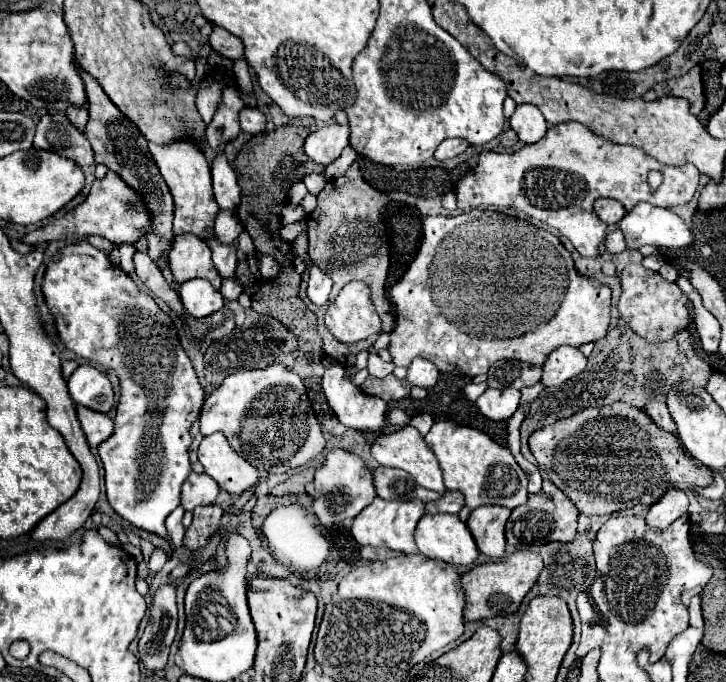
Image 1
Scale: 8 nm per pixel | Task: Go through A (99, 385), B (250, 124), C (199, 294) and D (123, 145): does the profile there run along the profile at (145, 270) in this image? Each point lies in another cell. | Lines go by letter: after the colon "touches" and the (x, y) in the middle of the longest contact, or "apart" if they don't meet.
A: apart
B: apart
C: touches (179, 297)
D: touches (151, 258)

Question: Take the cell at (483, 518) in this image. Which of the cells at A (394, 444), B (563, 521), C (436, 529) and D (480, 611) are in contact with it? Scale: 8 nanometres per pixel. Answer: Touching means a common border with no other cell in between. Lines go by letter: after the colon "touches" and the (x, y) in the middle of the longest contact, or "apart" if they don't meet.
A: apart
B: touches (505, 526)
C: touches (473, 538)
D: touches (497, 558)

